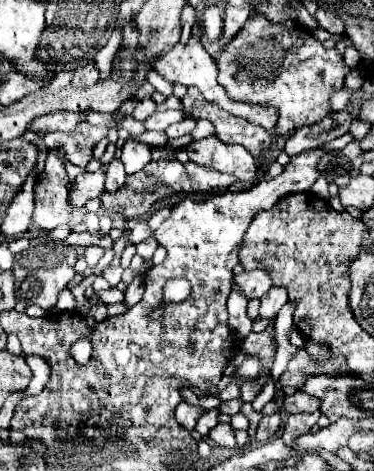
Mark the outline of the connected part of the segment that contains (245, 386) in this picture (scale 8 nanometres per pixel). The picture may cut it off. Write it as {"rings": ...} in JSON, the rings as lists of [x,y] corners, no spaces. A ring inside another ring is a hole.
{"rings":[[[256,380],[251,381],[240,381],[240,399],[246,403],[251,403],[255,397],[257,396],[258,392],[260,390],[260,386],[257,384]]]}

